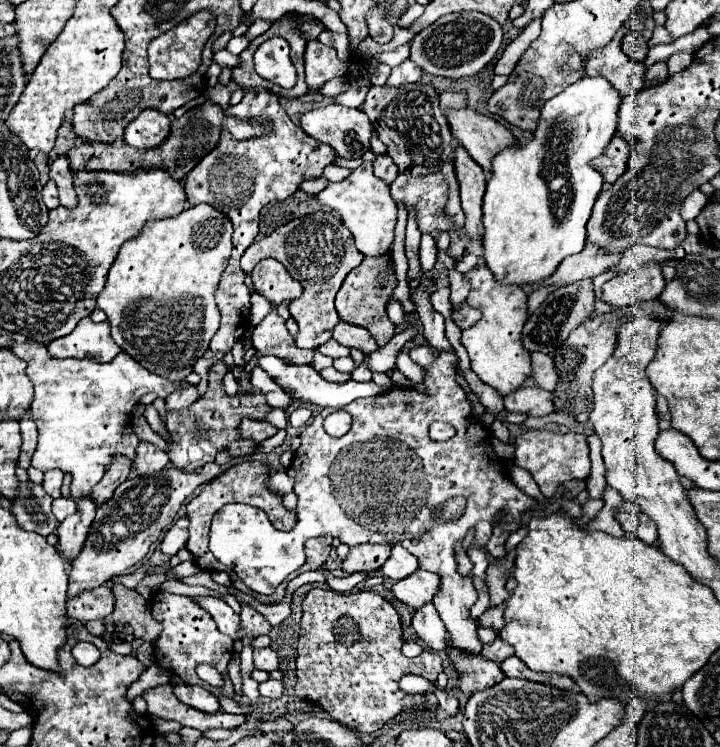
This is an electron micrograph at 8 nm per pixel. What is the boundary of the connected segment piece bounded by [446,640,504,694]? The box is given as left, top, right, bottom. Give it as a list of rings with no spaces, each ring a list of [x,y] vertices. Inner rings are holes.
[[[446,640],[446,652],[448,652],[454,668],[460,674],[458,686],[462,688],[462,692],[472,694],[472,692],[488,688],[504,678],[500,666],[496,662],[484,658],[482,654],[458,650],[450,644],[450,640]]]

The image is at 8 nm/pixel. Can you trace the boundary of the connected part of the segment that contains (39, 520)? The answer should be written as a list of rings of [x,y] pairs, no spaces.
[[[32,480],[20,482],[18,496],[10,502],[10,510],[18,518],[18,524],[24,530],[38,532],[42,536],[48,536],[56,530],[58,520],[54,518],[50,504],[52,498],[44,492],[44,488]]]

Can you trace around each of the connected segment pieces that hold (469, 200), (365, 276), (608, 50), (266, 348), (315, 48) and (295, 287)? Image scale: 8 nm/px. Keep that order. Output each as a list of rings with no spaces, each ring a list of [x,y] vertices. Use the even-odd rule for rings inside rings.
[[[460,146],[454,152],[454,166],[460,182],[462,210],[466,214],[466,232],[472,242],[482,244],[482,196],[486,190],[486,174]]]
[[[382,254],[374,258],[364,258],[362,264],[346,276],[342,288],[336,294],[336,310],[340,314],[340,320],[366,328],[380,346],[386,346],[394,336],[394,324],[390,322],[384,310],[394,288],[396,288],[396,272],[394,272],[392,256]]]
[[[624,24],[604,48],[592,50],[586,56],[586,76],[604,76],[622,98],[634,96],[644,86],[644,66],[630,60],[620,48],[628,30],[630,26]]]
[[[268,314],[252,332],[252,346],[260,354],[272,354],[280,356],[284,360],[290,360],[292,364],[310,364],[312,362],[312,350],[302,350],[294,344],[294,338],[290,336],[284,318],[278,314]]]
[[[318,40],[309,41],[306,45],[306,84],[312,90],[318,90],[334,76],[346,76],[346,64],[340,62],[334,48],[320,43]]]
[[[264,258],[256,264],[252,272],[252,282],[254,282],[254,290],[266,296],[274,306],[302,292],[302,284],[288,274],[282,262],[274,258]]]

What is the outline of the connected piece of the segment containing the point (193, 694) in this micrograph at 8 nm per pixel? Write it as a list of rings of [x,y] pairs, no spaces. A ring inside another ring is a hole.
[[[178,684],[174,686],[174,694],[180,702],[200,710],[200,712],[206,712],[206,714],[214,714],[220,710],[220,704],[218,704],[218,698],[204,690],[202,686],[188,686],[188,684]]]

